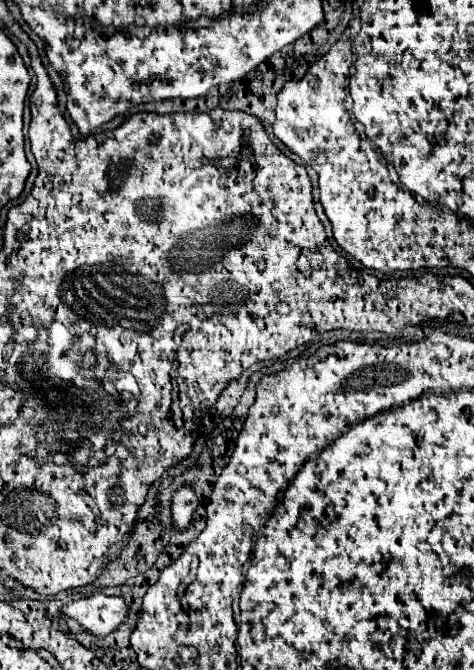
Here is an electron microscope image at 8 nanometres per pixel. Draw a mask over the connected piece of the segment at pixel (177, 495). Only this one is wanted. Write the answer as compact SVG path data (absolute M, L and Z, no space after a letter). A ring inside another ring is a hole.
M182 485L180 489L174 491L172 495L172 525L174 531L186 531L196 515L198 509L198 497L192 485Z

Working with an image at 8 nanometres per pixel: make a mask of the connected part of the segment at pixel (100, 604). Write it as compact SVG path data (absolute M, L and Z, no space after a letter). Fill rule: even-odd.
M92 595L64 605L62 613L78 621L90 635L104 639L126 621L130 609L122 597Z

